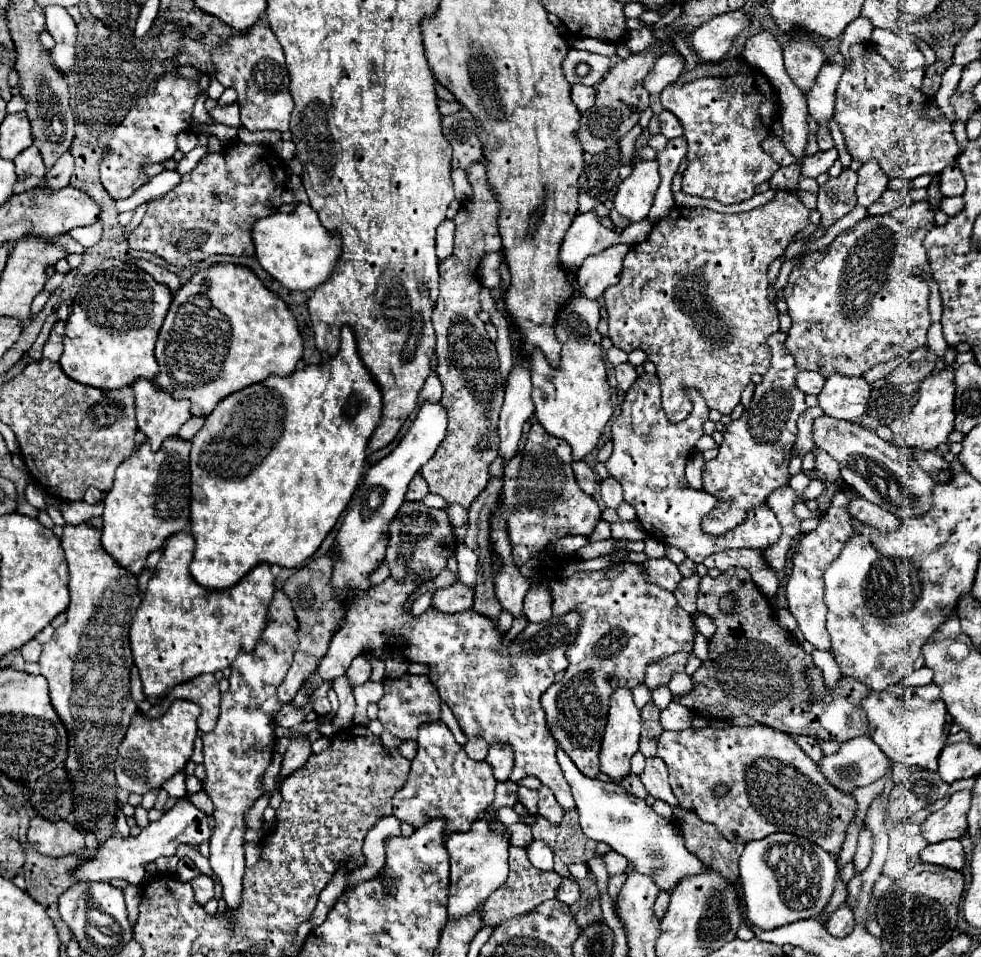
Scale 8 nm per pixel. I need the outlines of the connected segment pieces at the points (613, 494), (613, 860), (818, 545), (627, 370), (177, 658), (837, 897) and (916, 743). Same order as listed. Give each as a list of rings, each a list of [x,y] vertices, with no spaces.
[[[607,477],[607,479],[601,479],[599,481],[599,489],[601,489],[601,499],[605,501],[605,505],[617,509],[619,503],[623,501],[621,483],[615,477]]]
[[[615,851],[605,855],[605,863],[607,863],[609,875],[619,875],[619,873],[625,873],[625,869],[627,869],[627,859]]]
[[[855,490],[837,491],[831,507],[827,509],[827,513],[821,517],[821,523],[815,531],[807,533],[795,555],[793,555],[793,567],[789,571],[787,577],[787,603],[789,603],[789,611],[793,613],[793,617],[799,623],[801,633],[805,635],[805,639],[821,651],[829,651],[831,649],[831,641],[829,641],[829,633],[825,629],[825,617],[827,617],[827,603],[825,603],[825,589],[823,589],[823,573],[827,569],[827,565],[839,557],[845,541],[853,535],[853,525],[851,525],[851,515],[847,513],[847,501],[851,501],[854,496],[860,496]]]
[[[629,361],[617,365],[617,367],[615,367],[615,375],[617,375],[619,387],[621,387],[623,391],[627,391],[627,389],[635,383],[635,379],[637,379],[637,371],[635,371],[635,367],[633,367]]]
[[[181,531],[165,541],[163,557],[131,621],[129,639],[133,659],[141,673],[143,693],[153,705],[175,685],[201,673],[221,671],[229,667],[241,651],[253,649],[265,629],[267,607],[273,599],[275,575],[269,563],[255,565],[229,589],[205,589],[189,571],[193,549],[195,539],[191,533]]]
[[[838,874],[836,883],[835,883],[835,890],[834,893],[825,907],[825,909],[822,912],[822,919],[823,921],[822,924],[825,924],[828,920],[829,917],[833,914],[833,911],[841,905],[846,900],[847,897],[847,890],[846,890],[847,885],[843,882],[841,879],[841,874]]]
[[[901,683],[889,685],[885,691],[869,691],[861,701],[869,719],[869,737],[879,749],[897,763],[919,765],[923,769],[937,769],[937,757],[945,747],[945,703],[941,701],[939,687],[927,683],[923,687],[905,687]]]

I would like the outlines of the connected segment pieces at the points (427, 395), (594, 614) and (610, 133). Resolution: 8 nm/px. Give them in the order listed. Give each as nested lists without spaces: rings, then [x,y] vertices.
[[[433,367],[433,373],[427,377],[427,381],[425,381],[425,385],[423,385],[421,393],[419,393],[419,405],[421,405],[425,399],[439,401],[441,393],[443,393],[443,385],[439,383],[439,375],[437,375],[437,371],[435,371],[435,367]]]
[[[549,563],[543,567],[543,579],[549,581],[551,593],[553,593],[553,615],[563,615],[569,609],[575,609],[581,613],[581,625],[577,631],[575,643],[569,647],[567,659],[569,667],[565,671],[565,677],[559,683],[553,683],[541,697],[541,705],[545,711],[545,719],[549,725],[549,731],[559,741],[559,745],[565,749],[565,753],[573,759],[573,763],[579,767],[581,773],[595,779],[599,769],[599,749],[603,741],[603,729],[609,709],[609,693],[617,685],[631,687],[639,685],[645,679],[645,667],[649,661],[673,655],[677,651],[689,653],[693,649],[693,623],[687,611],[683,611],[677,605],[677,599],[671,591],[647,583],[641,575],[639,565],[621,565],[611,571],[581,571],[575,573],[571,579],[563,581],[561,577],[553,575],[553,571],[559,571],[559,563]]]
[[[641,53],[621,59],[613,69],[609,69],[609,73],[597,85],[595,105],[585,113],[581,113],[581,129],[575,133],[575,137],[581,141],[583,151],[601,153],[611,145],[617,145],[619,139],[627,135],[631,127],[637,125],[641,113],[649,107],[649,93],[645,93],[641,81],[645,73],[653,67],[653,61],[655,61],[653,53]]]

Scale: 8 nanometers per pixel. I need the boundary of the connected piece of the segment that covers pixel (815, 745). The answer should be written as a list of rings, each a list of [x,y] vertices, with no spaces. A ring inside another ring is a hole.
[[[797,735],[797,737],[793,737],[793,739],[795,739],[797,745],[801,745],[801,749],[803,749],[815,763],[819,763],[823,751],[821,751],[821,747],[819,747],[819,739],[817,739],[817,737],[811,737],[811,735]]]

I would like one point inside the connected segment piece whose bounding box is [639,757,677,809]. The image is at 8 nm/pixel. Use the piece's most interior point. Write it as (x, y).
(654, 777)

